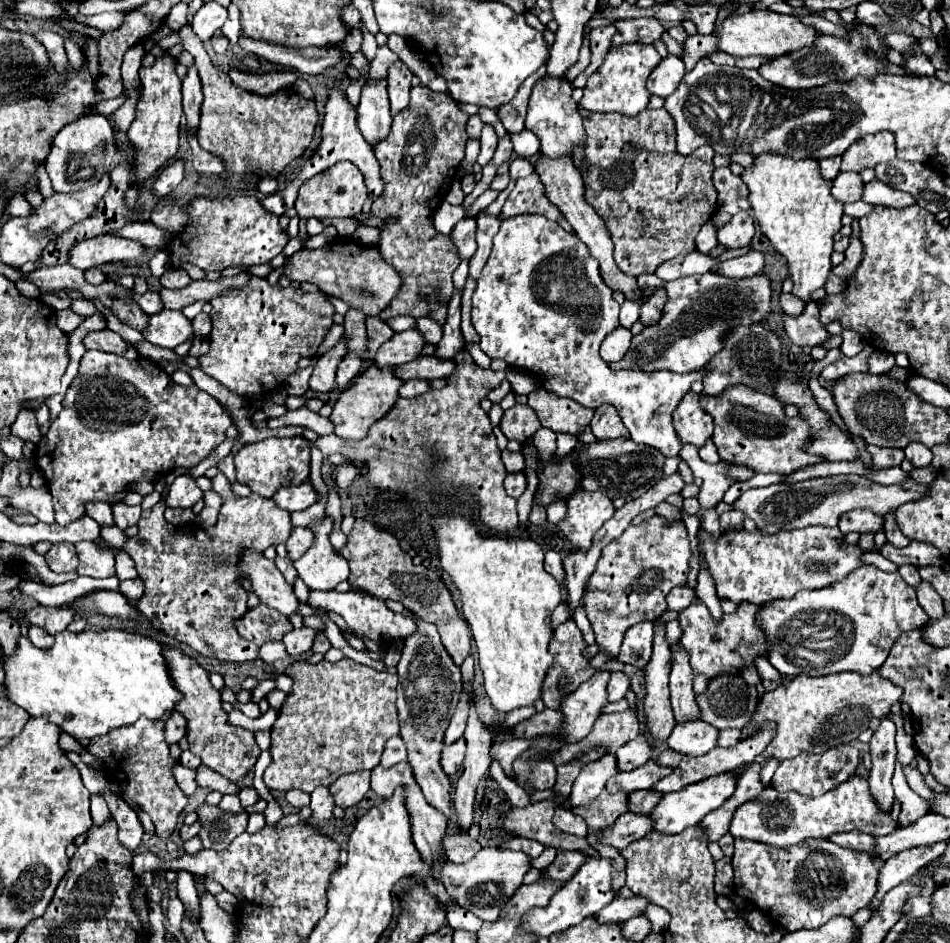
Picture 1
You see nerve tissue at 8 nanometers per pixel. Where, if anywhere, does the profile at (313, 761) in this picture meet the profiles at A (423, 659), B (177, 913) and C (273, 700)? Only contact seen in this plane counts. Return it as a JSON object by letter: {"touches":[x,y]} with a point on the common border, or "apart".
{"A":{"touches":[396,700]},"B":"apart","C":{"touches":[282,703]}}

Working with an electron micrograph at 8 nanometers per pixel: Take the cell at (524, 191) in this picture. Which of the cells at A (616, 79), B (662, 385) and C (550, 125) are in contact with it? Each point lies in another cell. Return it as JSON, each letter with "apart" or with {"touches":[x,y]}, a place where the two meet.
{"A":"apart","B":{"touches":[533,213]},"C":"apart"}

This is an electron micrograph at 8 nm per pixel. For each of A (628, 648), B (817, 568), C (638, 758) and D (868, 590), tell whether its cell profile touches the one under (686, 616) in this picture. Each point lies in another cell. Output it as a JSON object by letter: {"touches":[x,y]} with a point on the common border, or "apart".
{"A":"apart","B":{"touches":[749,603]},"C":"apart","D":{"touches":[761,629]}}

